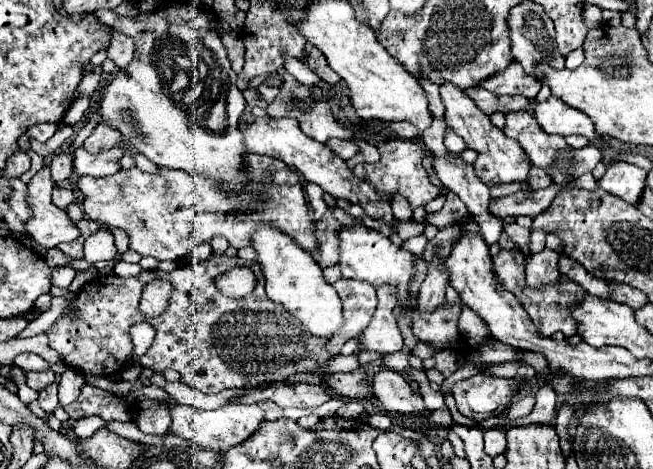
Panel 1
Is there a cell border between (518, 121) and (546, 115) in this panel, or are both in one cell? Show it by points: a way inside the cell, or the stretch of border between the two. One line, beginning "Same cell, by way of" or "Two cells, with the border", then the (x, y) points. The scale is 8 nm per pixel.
Two cells, with the border (531, 110), (531, 112), (534, 113), (537, 122), (543, 127), (543, 130), (545, 130), (545, 132), (548, 132), (549, 134), (558, 134), (565, 137)

